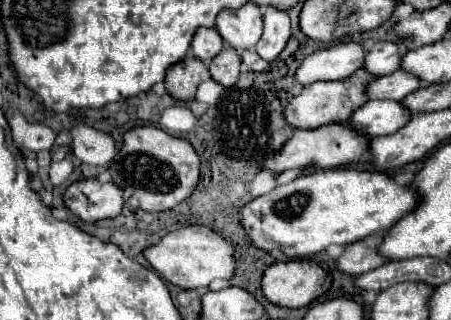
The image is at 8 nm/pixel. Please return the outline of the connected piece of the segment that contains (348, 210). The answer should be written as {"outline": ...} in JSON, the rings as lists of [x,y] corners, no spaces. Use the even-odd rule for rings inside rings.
{"outline":[[[318,170],[316,174],[300,176],[290,184],[276,186],[272,192],[254,198],[246,206],[240,208],[240,226],[244,228],[252,246],[274,252],[280,250],[286,258],[304,258],[310,254],[324,252],[330,244],[352,244],[362,240],[374,232],[384,232],[398,218],[414,210],[418,204],[418,196],[408,186],[398,186],[392,178],[382,172],[368,170]]]}

